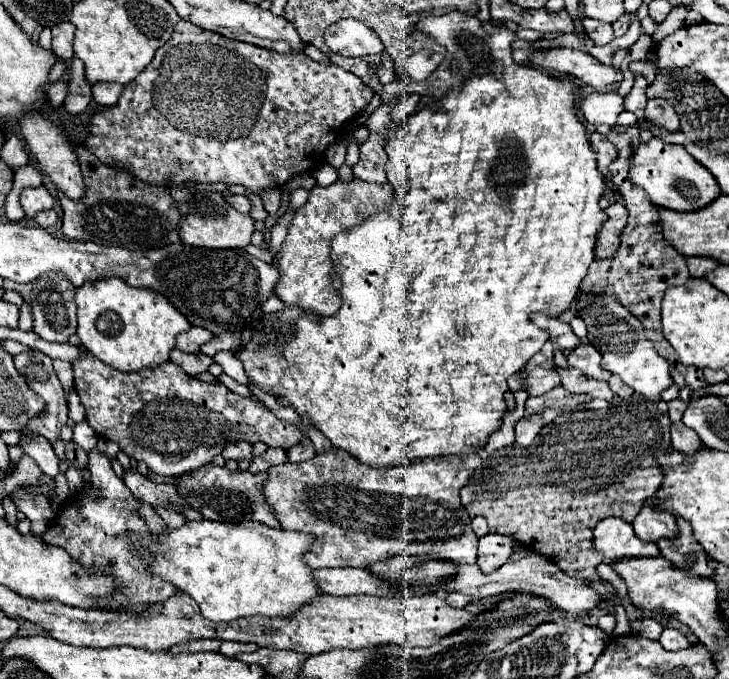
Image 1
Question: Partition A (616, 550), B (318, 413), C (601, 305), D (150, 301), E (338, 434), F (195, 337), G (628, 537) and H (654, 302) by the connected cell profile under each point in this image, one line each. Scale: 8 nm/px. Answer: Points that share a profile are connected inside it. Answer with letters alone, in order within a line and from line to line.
A G
B E
C
D
F
H

